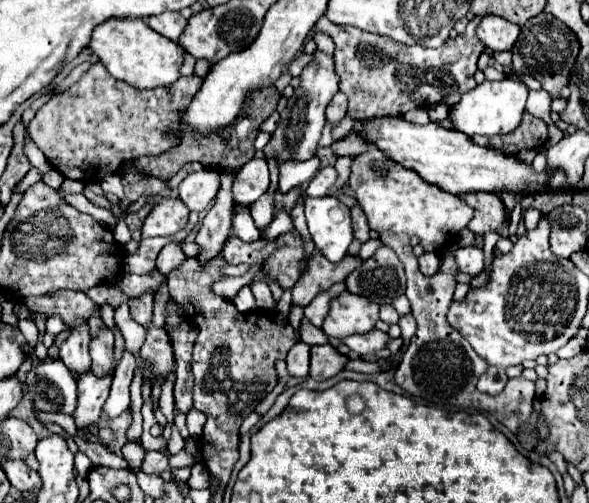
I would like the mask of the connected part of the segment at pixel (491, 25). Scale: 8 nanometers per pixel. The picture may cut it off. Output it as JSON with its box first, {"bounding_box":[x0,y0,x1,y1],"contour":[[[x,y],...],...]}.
{"bounding_box":[478,16,520,52],"contour":[[[484,16],[478,26],[478,38],[492,48],[494,52],[510,50],[520,34],[520,26],[500,18],[500,16]]]}

